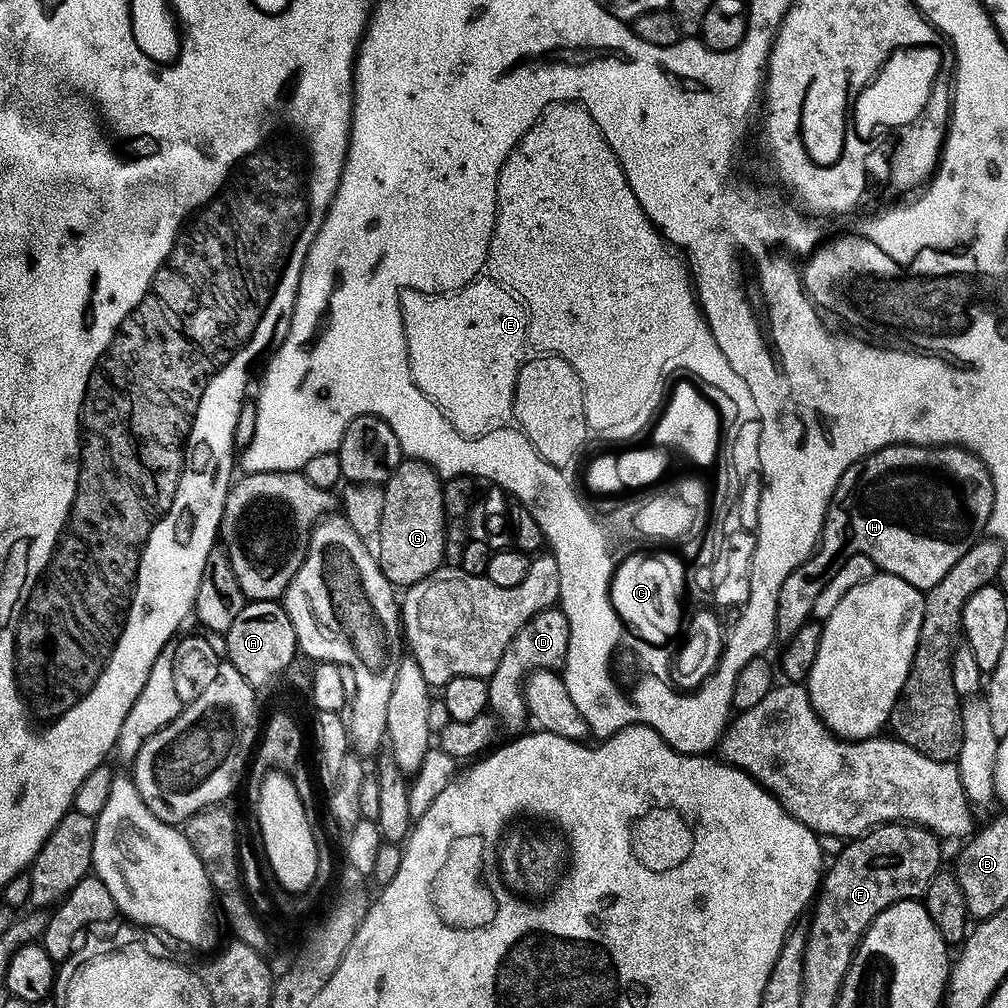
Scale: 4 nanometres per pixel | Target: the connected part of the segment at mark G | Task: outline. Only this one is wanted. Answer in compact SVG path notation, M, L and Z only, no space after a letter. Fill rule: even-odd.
M401 459L400 465L392 471L383 485L382 530L380 531L380 551L378 559L382 574L397 589L406 590L411 584L422 582L430 573L436 572L445 563L446 521L444 519L444 485L441 477L420 460Z

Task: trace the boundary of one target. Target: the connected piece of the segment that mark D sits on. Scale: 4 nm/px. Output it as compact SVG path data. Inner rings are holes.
M553 606L542 610L506 646L498 666L492 671L488 681L488 706L491 715L498 718L501 729L504 728L511 734L520 734L529 727L530 715L528 704L524 700L524 686L522 681L529 674L541 670L556 670L563 665L566 658L566 650L570 642L570 630L568 629L568 619L566 614L558 606Z

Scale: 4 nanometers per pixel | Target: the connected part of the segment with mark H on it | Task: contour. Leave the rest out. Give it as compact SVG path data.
M892 444L854 462L844 471L836 483L836 489L832 491L832 501L824 516L816 551L806 562L802 562L802 566L794 569L790 578L782 582L782 590L778 590L776 640L792 640L798 630L813 619L814 602L818 602L822 586L826 586L828 579L840 568L840 563L851 556L870 558L879 571L894 574L915 588L927 590L938 586L938 582L950 574L950 566L954 566L958 558L967 556L970 546L985 535L993 502L994 492L988 467L966 448Z

